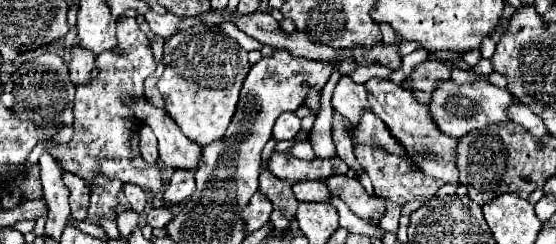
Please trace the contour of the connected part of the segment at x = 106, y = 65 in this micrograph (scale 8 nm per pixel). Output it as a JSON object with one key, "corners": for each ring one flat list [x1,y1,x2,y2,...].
{"corners":[[124,17,122,21,118,21,118,49,122,49,124,55,116,55,114,51,100,53,100,57,96,57,96,67,100,71,98,77,76,89,74,107,72,107,74,109,72,141,66,145,54,145,50,141,44,141,38,145,38,151,48,151,52,155,58,155,60,165,66,171,82,177,86,183,92,183,96,175,104,175,104,177,116,177,120,181,132,181,146,191,158,193,162,189,160,169,158,165,146,163,138,151,138,133,142,123,118,99,122,93,142,95,144,79,152,75,156,69,156,61,152,57,148,37,140,29,136,19]]}

